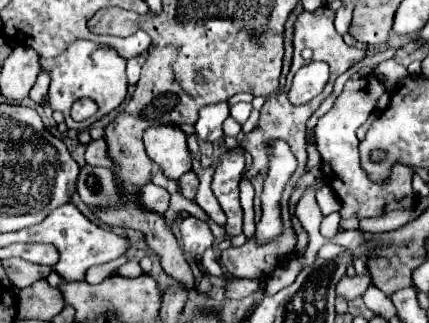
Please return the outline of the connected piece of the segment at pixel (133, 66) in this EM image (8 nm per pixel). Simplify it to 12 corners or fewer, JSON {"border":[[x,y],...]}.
{"border":[[144,54],[128,60],[128,84],[140,80]]}

